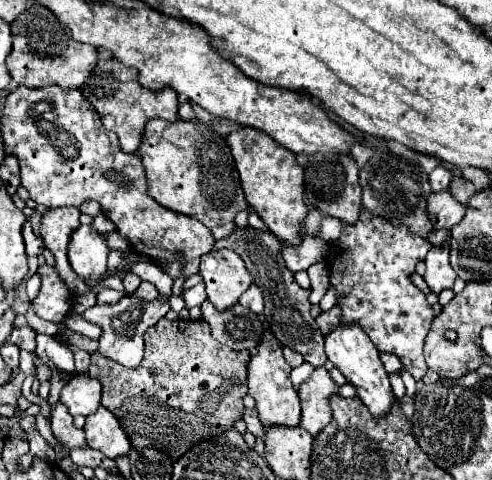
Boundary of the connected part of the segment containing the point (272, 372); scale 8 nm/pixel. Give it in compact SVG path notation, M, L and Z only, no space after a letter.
M267 331L263 333L263 341L259 343L259 353L251 357L249 361L249 395L257 403L257 413L263 425L267 427L297 427L301 423L301 407L299 407L299 397L297 391L291 385L289 379L291 367L287 365L283 351L279 343L275 343L273 335Z

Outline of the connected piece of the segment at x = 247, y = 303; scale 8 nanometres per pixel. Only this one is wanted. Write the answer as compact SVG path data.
M253 283L241 297L239 297L239 303L255 313L263 313L265 305L263 305L263 295L261 295L261 289Z

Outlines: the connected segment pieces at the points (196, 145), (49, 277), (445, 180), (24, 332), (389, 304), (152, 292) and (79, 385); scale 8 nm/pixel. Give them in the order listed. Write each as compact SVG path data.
M151 119L145 127L143 143L137 155L145 165L149 193L157 203L201 221L207 229L211 229L215 239L225 239L235 231L233 217L249 205L245 201L231 151L221 135L213 133L203 123L181 119L167 123Z
M41 265L37 271L41 273L41 291L31 301L33 311L41 319L61 323L73 307L73 295L69 293L67 285L63 285L63 281L59 279L55 267Z
M437 165L437 167L431 171L431 175L429 175L429 183L431 183L431 189L433 189L433 193L449 189L449 183L451 183L451 179L453 179L453 173L451 173L449 169L445 169L445 167Z
M17 315L15 319L15 325L13 325L13 331L11 331L11 337L9 341L13 345L17 345L19 349L27 349L27 351L35 351L37 347L37 341L35 341L35 331L29 327L25 315Z
M363 209L355 225L343 225L343 233L335 243L331 243L327 257L327 263L331 267L331 285L337 289L337 305L341 307L341 321L343 323L357 321L367 331L367 335L371 337L371 341L379 351L395 353L401 359L403 367L415 377L415 381L421 381L423 375L427 373L423 343L435 315L431 305L425 301L425 293L409 281L409 275L415 271L415 263L425 259L429 249L431 243L427 239L413 235L403 227L393 227L389 221L375 217L373 213L367 213Z
M143 281L133 295L135 295L135 297L141 297L141 299L145 299L145 301L155 301L155 299L159 297L155 285L151 285L151 283L147 283L147 281Z
M75 375L61 391L61 403L71 415L91 415L101 405L101 383L89 375Z

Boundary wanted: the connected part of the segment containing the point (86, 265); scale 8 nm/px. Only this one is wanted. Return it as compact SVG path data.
M81 225L73 233L69 245L69 263L85 283L99 281L107 273L107 255L109 247L103 235L91 225Z

